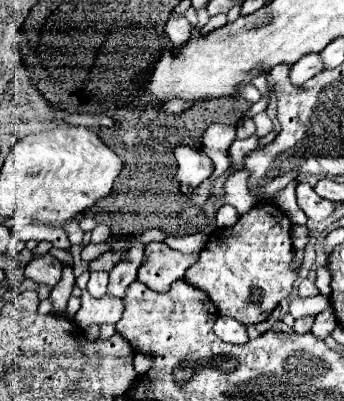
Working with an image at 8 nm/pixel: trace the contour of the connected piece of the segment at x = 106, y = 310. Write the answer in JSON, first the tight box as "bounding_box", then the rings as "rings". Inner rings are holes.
{"bounding_box":[76,271,124,326],"rings":[[[86,271],[76,278],[76,286],[82,290],[80,310],[76,312],[76,324],[78,326],[90,326],[90,324],[116,324],[124,311],[122,300],[105,294],[100,300],[94,300],[86,296],[86,286],[90,272]]]}

